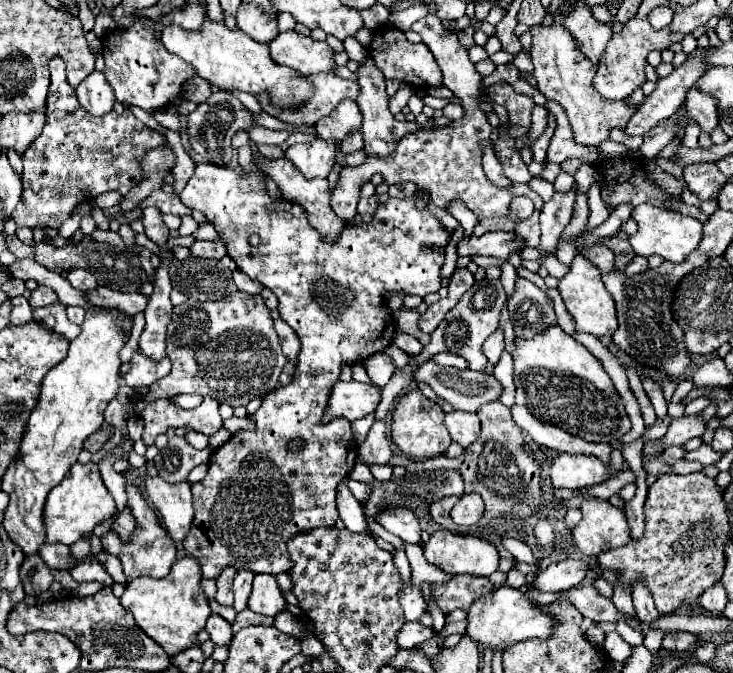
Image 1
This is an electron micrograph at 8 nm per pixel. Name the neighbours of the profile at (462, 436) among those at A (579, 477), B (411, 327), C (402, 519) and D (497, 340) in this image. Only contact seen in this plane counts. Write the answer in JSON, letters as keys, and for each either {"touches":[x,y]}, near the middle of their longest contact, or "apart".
{"A":"apart","B":"apart","C":"apart","D":"apart"}

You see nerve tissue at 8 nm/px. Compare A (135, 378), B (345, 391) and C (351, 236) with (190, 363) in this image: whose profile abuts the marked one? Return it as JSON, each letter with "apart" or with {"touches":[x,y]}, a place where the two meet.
{"A":{"touches":[164,375]},"B":"apart","C":{"touches":[271,391]}}

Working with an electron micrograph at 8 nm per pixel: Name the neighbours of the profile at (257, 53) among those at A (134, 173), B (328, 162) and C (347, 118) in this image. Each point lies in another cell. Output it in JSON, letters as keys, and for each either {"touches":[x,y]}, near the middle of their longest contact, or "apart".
{"A":"apart","B":"apart","C":"apart"}

